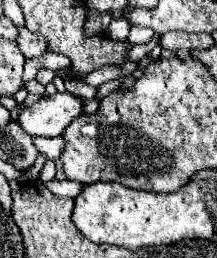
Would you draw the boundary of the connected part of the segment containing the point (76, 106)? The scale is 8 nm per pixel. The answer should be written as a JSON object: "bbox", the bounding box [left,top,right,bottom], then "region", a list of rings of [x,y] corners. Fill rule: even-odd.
{"bbox":[16,92,82,138],"region":[[[56,92],[30,106],[20,106],[16,124],[30,136],[54,138],[60,136],[78,114],[82,114],[82,100],[70,92]]]}

